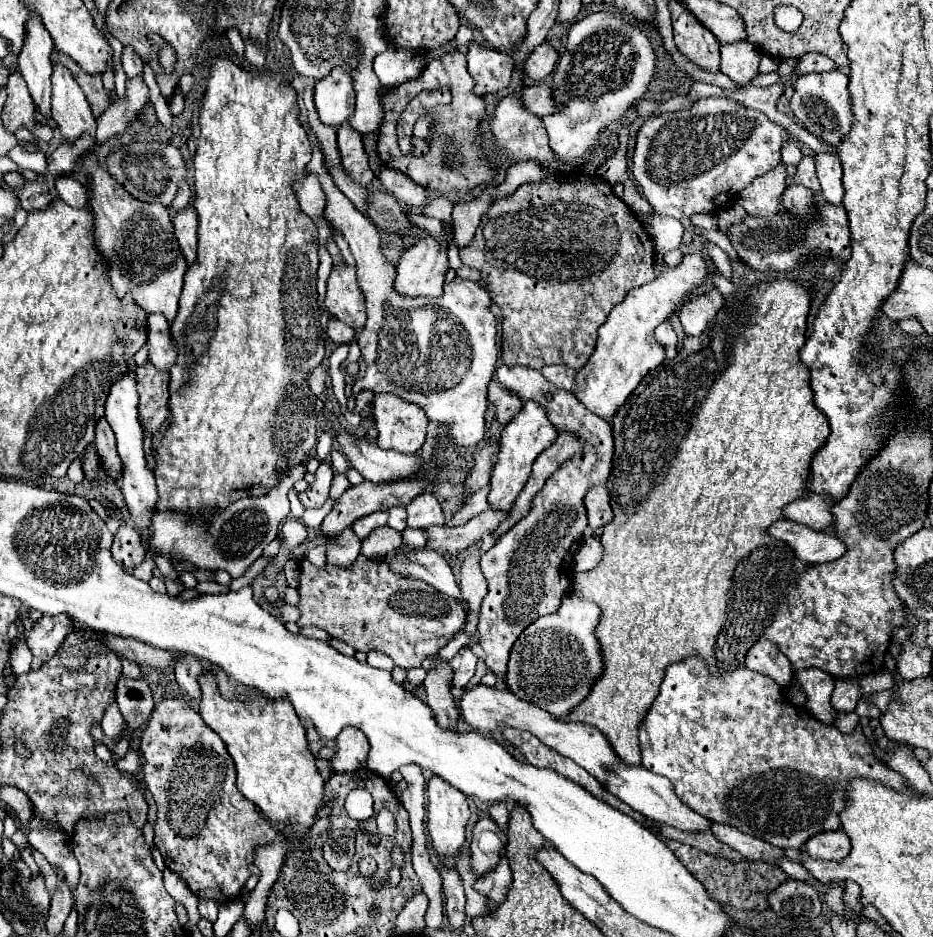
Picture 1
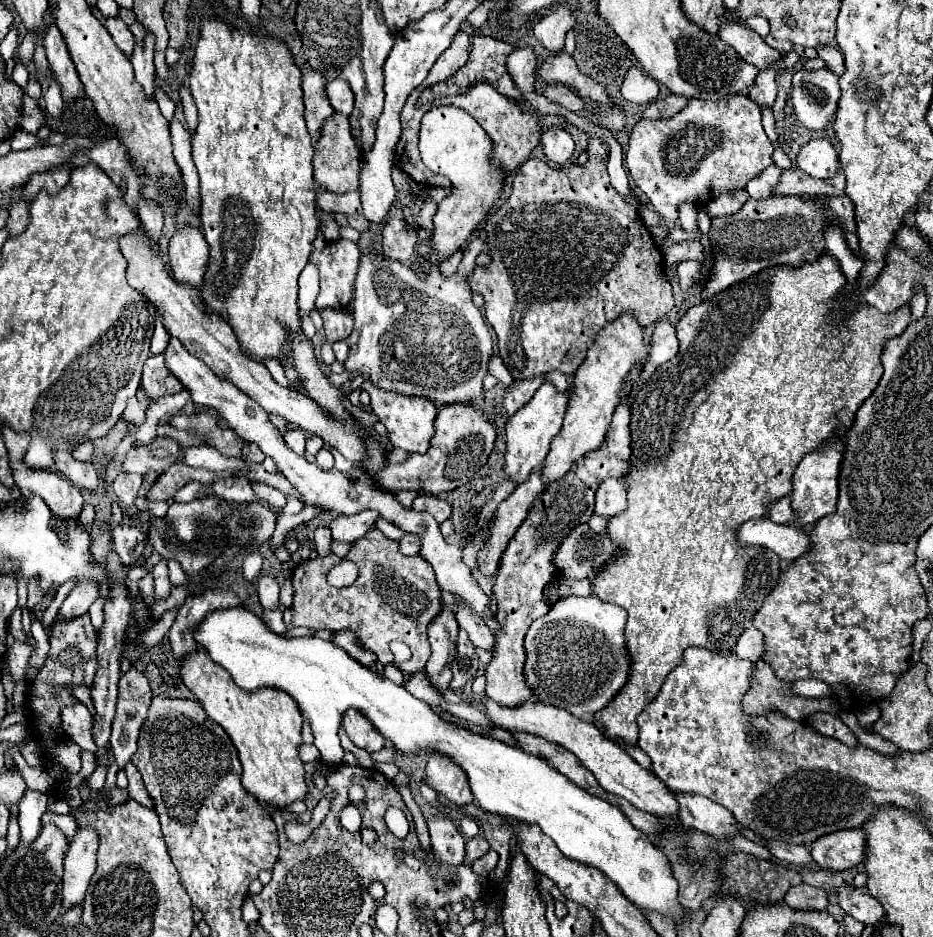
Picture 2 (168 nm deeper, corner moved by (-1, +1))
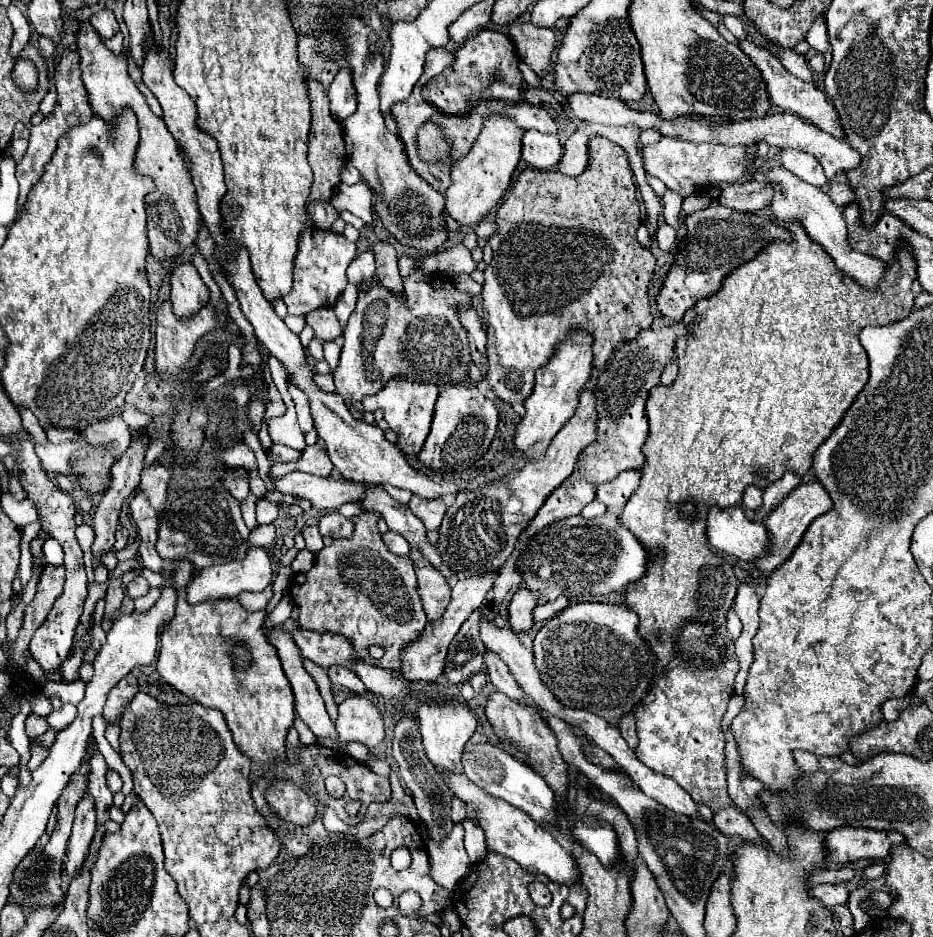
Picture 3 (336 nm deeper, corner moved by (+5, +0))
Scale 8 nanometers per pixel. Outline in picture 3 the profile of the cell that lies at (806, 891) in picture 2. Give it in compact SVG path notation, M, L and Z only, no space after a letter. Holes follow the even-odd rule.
M836 883L836 885L816 885L812 889L812 895L816 899L820 899L826 907L834 907L834 905L844 905L848 901L848 889L844 883Z

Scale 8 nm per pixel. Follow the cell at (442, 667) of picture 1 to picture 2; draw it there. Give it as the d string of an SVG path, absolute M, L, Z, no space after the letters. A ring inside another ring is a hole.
M444 604L442 614L436 618L436 622L432 622L432 626L428 626L432 656L426 664L426 676L438 692L446 692L450 688L450 666L456 658L456 636L456 618L452 618L452 610L448 610L448 604Z

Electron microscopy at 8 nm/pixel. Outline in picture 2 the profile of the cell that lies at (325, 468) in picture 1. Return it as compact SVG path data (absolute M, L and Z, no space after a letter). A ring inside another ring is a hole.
M322 448L322 450L316 454L316 464L318 464L322 470L332 470L332 468L334 468L334 456L330 454L330 450Z

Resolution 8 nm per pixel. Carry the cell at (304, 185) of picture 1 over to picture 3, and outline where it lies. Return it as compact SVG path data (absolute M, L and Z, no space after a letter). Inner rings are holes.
M350 163L346 164L341 170L341 182L347 185L354 185L360 181L360 173L356 167Z

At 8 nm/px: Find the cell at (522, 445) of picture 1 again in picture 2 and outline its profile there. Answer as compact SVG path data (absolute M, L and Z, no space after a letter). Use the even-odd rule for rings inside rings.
M550 382L542 384L532 400L522 406L508 422L506 422L506 456L504 456L504 474L514 484L522 484L528 480L534 466L540 466L550 452L552 438L562 428L562 418L566 414L568 392L560 394Z

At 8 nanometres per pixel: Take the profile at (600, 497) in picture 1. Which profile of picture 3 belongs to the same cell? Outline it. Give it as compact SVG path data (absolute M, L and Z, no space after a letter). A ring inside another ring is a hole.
M640 469L622 471L616 479L598 485L598 499L608 509L620 511L626 505L626 501L630 499L630 495L636 491L636 487L640 483L640 475L642 475Z

